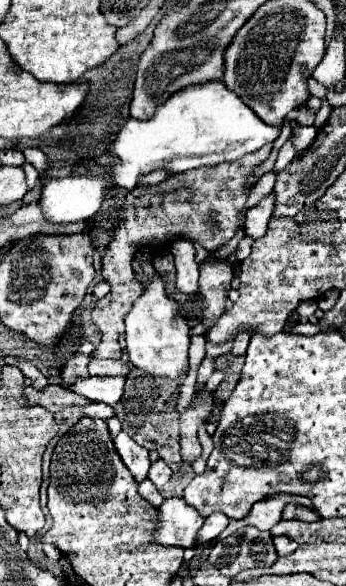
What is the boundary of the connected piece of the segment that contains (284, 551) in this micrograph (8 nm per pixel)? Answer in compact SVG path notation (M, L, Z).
M275 536L273 537L273 544L277 548L277 554L279 556L287 556L287 554L293 554L295 548L299 548L299 544L291 538L285 538L285 536Z

